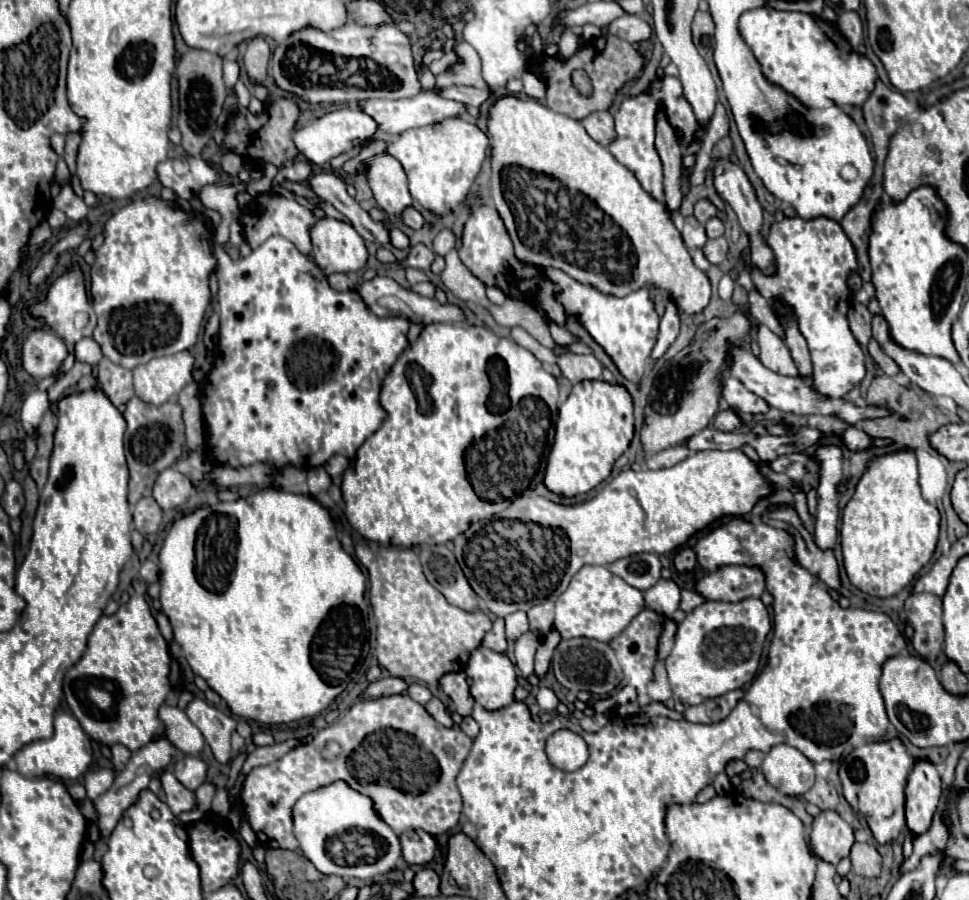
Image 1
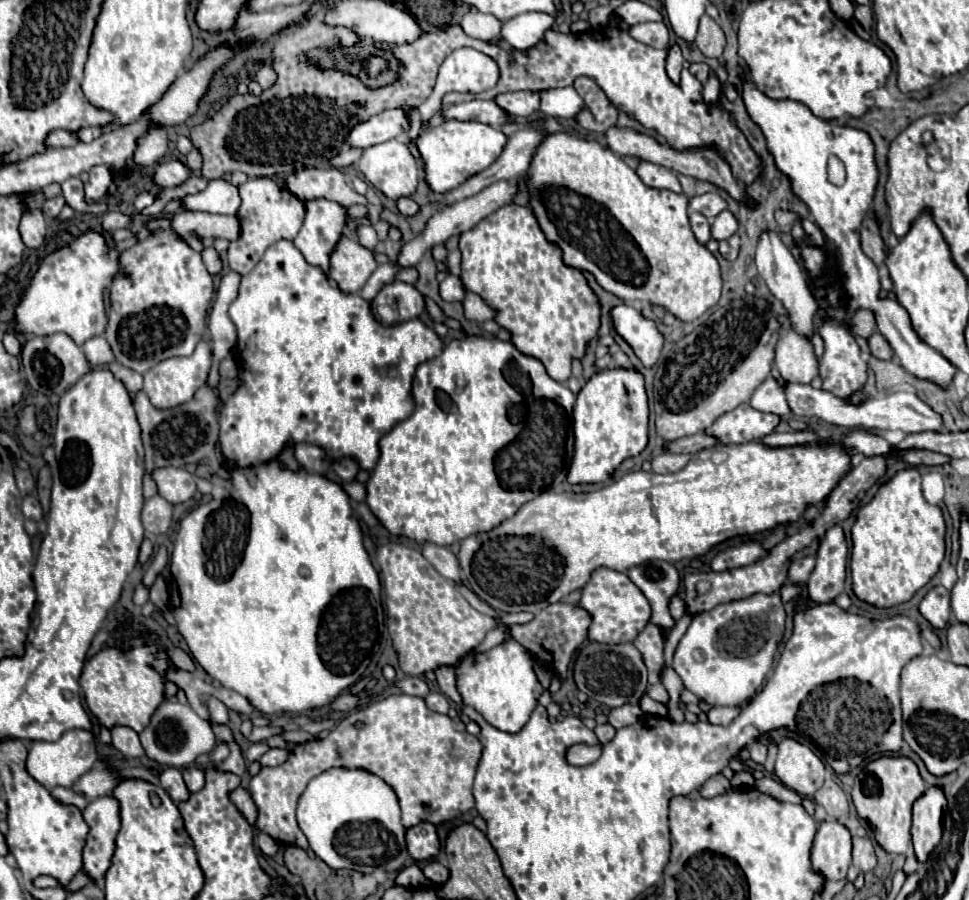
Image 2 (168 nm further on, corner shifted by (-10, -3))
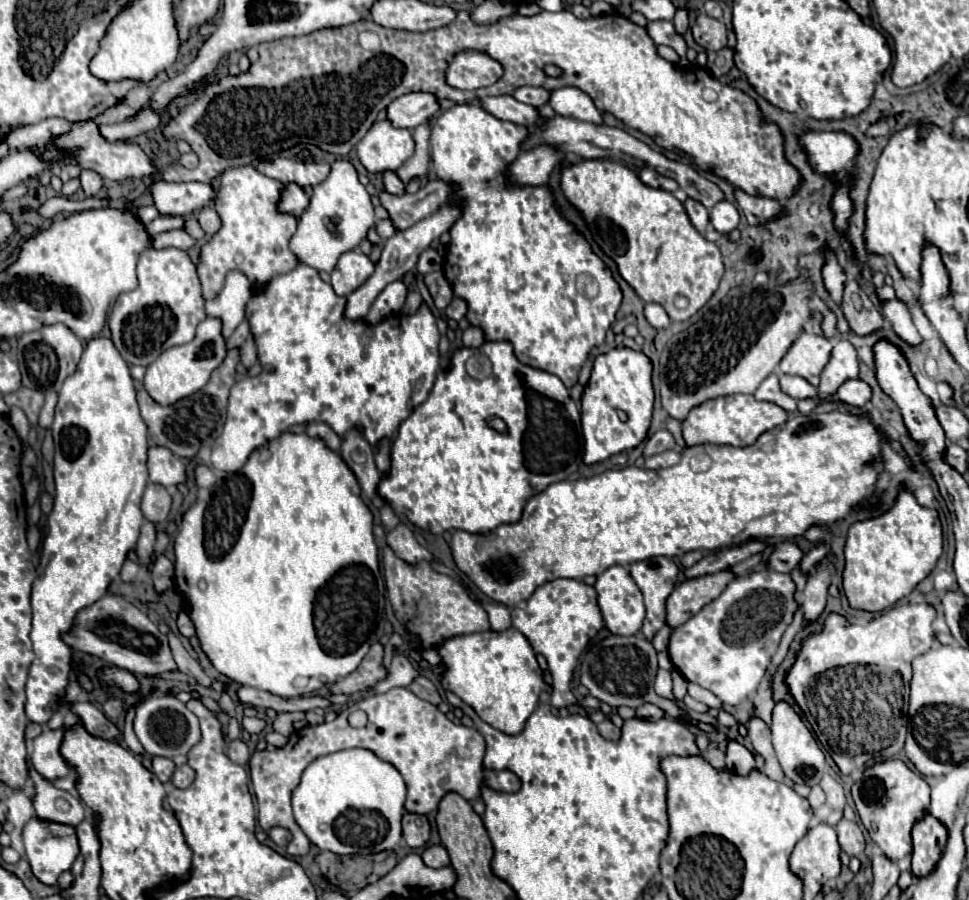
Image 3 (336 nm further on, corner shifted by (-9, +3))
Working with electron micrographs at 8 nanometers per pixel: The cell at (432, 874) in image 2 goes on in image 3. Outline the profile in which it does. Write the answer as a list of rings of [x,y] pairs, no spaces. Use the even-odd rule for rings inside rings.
[[[432,845],[432,847],[426,847],[424,853],[422,853],[422,859],[428,867],[446,867],[450,865],[450,859],[448,859],[448,851],[444,845]]]

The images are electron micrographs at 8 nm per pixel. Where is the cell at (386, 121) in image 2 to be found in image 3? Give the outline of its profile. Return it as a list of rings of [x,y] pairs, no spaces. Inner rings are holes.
[[[424,91],[406,93],[388,105],[388,119],[392,121],[394,127],[414,129],[422,123],[432,121],[438,109],[440,105],[436,95],[424,93]]]

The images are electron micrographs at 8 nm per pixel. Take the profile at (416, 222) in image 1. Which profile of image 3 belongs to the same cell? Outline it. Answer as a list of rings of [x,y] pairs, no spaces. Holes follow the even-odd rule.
[[[384,171],[384,187],[386,191],[394,193],[394,195],[402,195],[404,193],[404,183],[398,179],[398,175],[394,171]]]

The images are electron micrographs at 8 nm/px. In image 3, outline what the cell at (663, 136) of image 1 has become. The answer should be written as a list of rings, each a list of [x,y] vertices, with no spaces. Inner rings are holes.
[[[678,9],[676,17],[674,17],[674,27],[680,35],[684,35],[684,31],[688,29],[688,19],[690,19],[690,11],[688,9]]]

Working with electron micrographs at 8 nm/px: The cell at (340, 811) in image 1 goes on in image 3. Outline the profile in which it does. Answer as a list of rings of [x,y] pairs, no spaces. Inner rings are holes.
[[[354,747],[318,757],[304,769],[300,783],[292,793],[292,811],[300,829],[322,851],[332,851],[336,855],[368,855],[378,851],[390,851],[400,841],[400,819],[404,815],[404,801],[406,783],[400,771],[388,761],[380,759],[374,751]]]

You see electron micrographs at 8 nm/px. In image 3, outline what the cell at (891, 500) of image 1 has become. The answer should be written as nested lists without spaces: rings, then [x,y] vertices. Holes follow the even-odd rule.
[[[906,489],[898,495],[896,505],[880,517],[854,523],[848,529],[844,547],[844,593],[852,609],[882,611],[898,599],[910,595],[914,587],[934,569],[942,555],[942,527],[934,509],[920,507]]]

